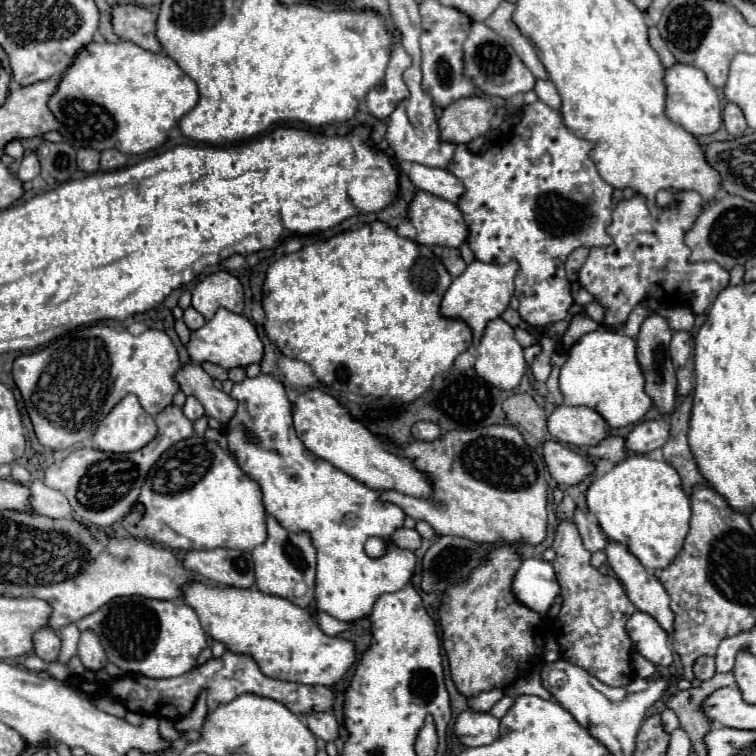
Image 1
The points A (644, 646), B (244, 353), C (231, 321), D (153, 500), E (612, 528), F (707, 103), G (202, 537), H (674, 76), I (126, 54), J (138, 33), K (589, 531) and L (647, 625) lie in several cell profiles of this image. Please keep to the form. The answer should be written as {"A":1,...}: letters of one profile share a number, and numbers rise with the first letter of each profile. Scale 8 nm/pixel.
{"A":1,"B":2,"C":2,"D":3,"E":4,"F":5,"G":3,"H":5,"I":6,"J":7,"K":8,"L":1}

